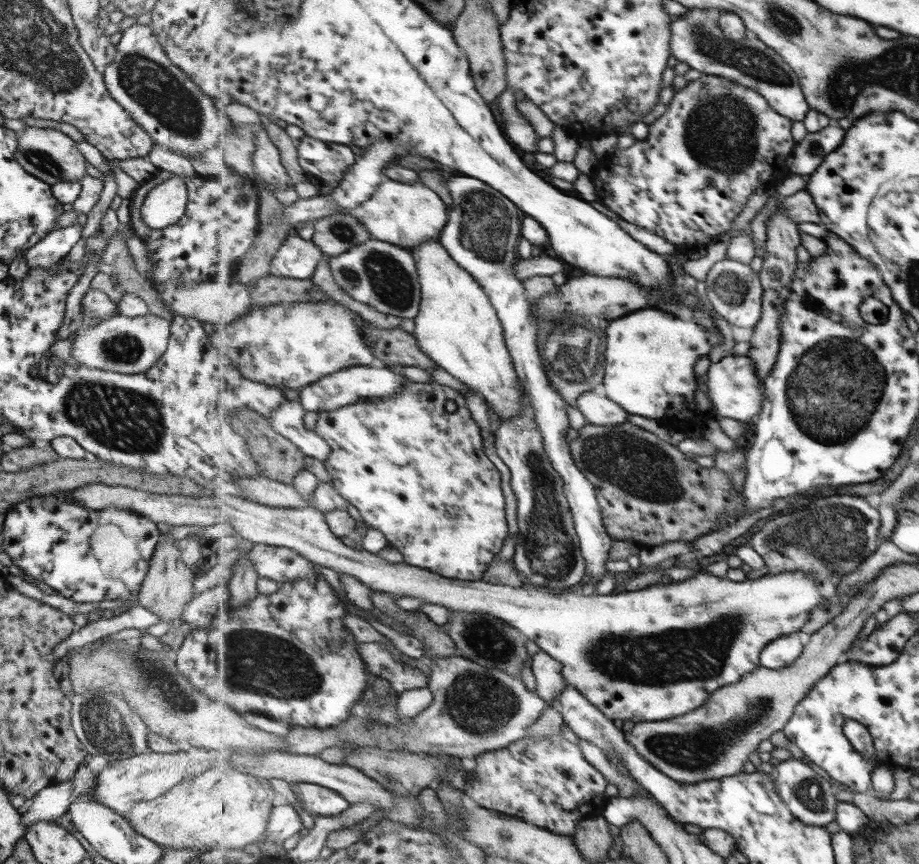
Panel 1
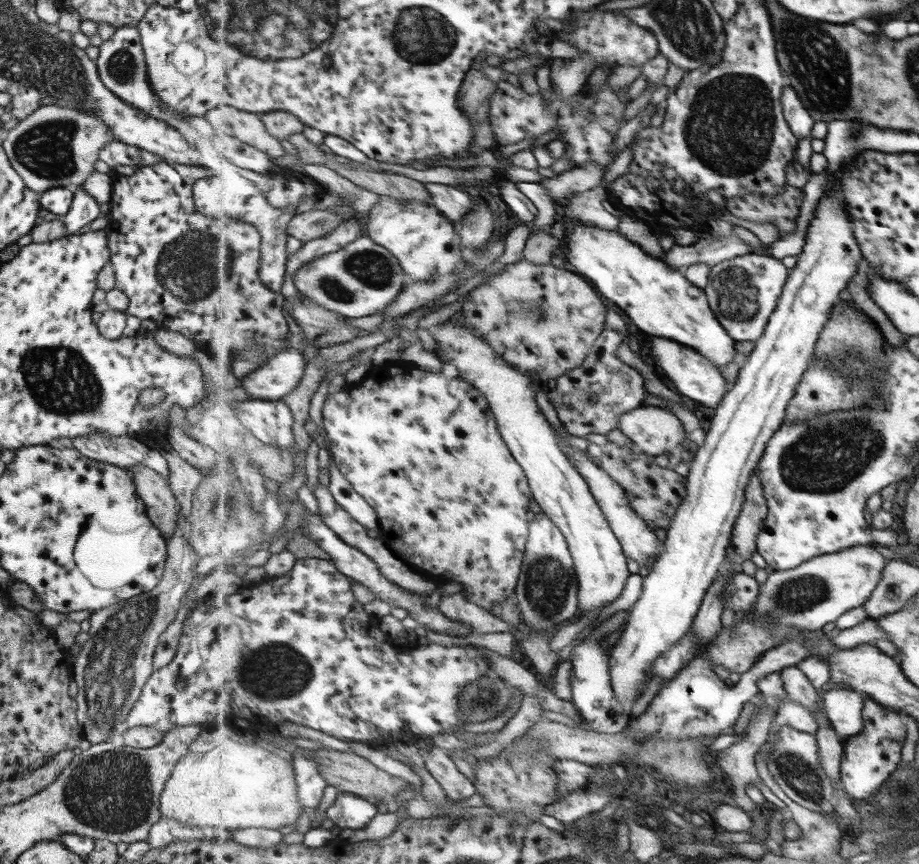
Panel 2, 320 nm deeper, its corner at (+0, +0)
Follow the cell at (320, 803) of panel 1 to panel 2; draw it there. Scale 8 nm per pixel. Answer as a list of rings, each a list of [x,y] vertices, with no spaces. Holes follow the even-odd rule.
[[[339,792],[334,803],[326,811],[328,819],[340,830],[365,828],[378,816],[378,812],[376,802],[347,792]]]

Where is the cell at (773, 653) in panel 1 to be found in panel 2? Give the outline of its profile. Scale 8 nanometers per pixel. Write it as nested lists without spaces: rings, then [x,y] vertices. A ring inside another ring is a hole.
[[[797,665],[781,670],[781,678],[787,693],[789,693],[790,701],[797,701],[809,709],[811,714],[819,709],[819,694],[815,690],[815,686],[809,684],[809,678]]]

